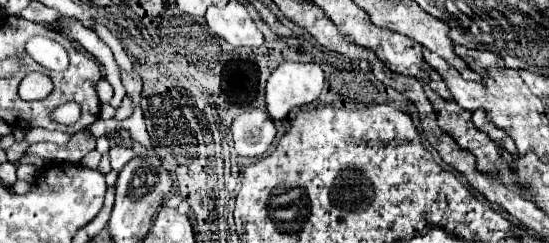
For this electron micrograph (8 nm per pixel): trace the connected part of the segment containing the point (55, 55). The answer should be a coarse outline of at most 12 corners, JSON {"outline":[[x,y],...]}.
{"outline":[[45,36],[27,42],[27,54],[49,70],[65,70],[65,48]]}

